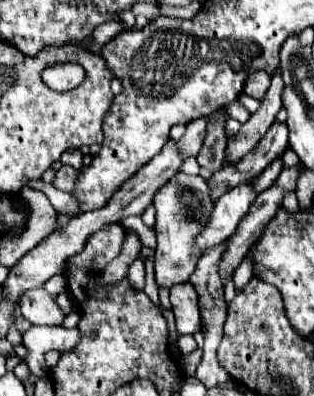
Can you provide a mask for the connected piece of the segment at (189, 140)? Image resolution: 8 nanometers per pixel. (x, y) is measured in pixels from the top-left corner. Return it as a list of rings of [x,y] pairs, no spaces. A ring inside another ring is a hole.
[[[198,119],[186,125],[186,133],[178,141],[178,151],[184,159],[198,155],[202,147],[202,133],[206,133],[206,119]]]

